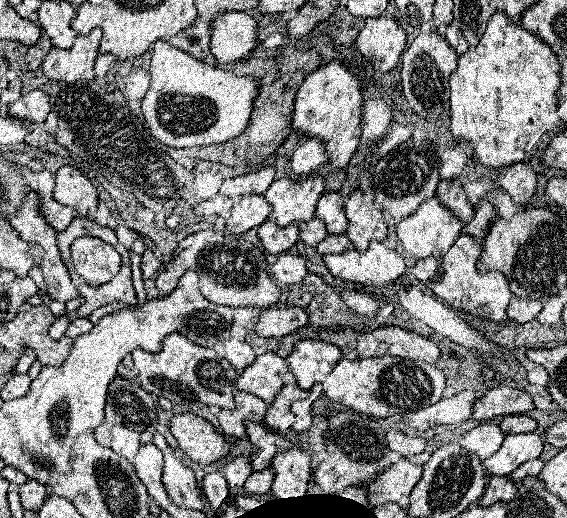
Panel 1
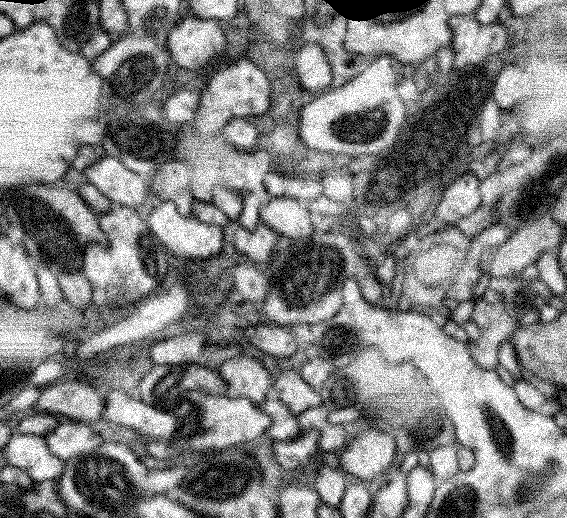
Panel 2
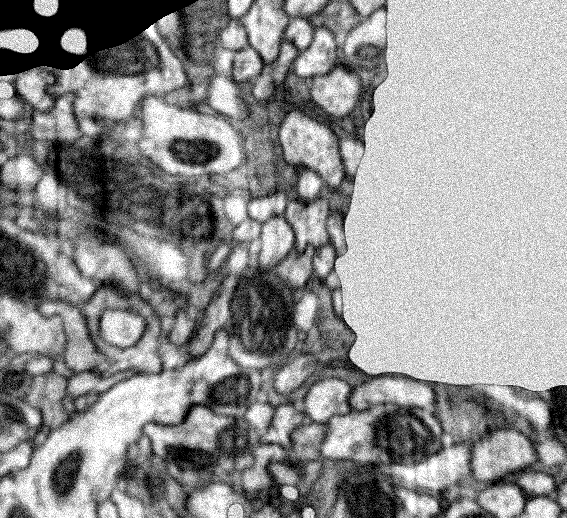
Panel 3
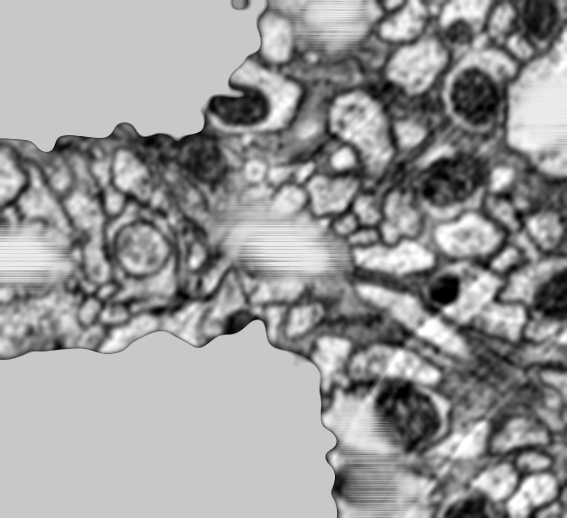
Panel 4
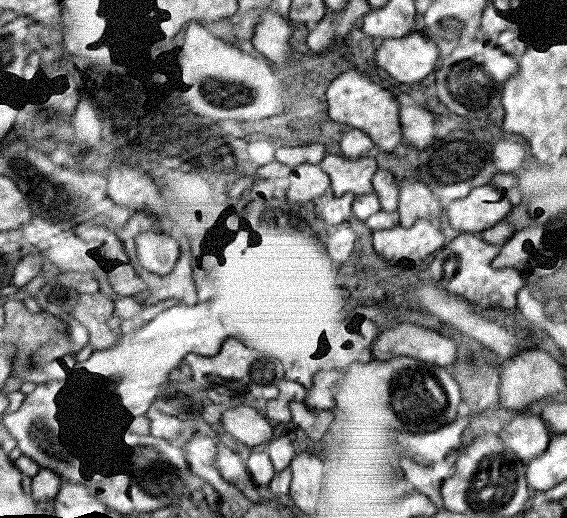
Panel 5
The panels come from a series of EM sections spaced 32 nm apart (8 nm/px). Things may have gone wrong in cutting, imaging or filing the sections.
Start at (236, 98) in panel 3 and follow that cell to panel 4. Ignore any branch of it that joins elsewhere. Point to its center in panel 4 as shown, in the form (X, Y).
(277, 39)

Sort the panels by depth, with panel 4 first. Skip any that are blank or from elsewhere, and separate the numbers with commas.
4, 1, 2, 5, 3

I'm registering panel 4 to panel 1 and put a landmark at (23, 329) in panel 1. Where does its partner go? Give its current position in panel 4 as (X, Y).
(52, 310)

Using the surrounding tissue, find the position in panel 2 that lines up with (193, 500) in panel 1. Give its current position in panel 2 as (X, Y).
(379, 516)

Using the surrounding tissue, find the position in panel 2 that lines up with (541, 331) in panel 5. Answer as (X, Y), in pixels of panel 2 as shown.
(74, 368)

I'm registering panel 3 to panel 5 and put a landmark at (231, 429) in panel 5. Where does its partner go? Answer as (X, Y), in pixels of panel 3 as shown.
(202, 513)

